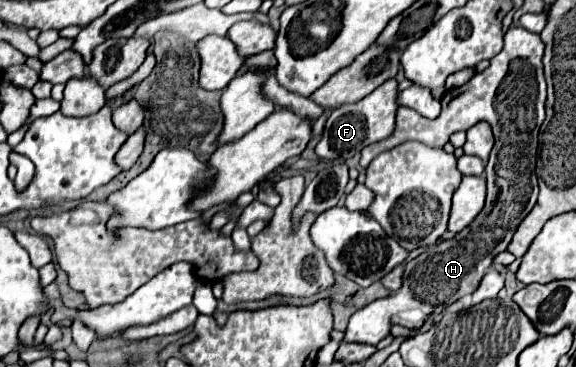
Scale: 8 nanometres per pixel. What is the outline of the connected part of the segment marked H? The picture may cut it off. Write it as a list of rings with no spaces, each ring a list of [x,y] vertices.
[[[511,26],[505,36],[503,50],[491,60],[489,68],[475,74],[461,88],[447,90],[441,98],[443,110],[435,120],[421,118],[415,110],[401,106],[397,110],[397,128],[395,132],[377,144],[365,146],[361,150],[361,168],[367,168],[369,162],[407,140],[417,140],[429,146],[443,148],[449,142],[449,136],[459,130],[469,130],[471,124],[487,120],[495,130],[495,154],[489,156],[485,166],[487,178],[487,204],[477,214],[477,218],[455,238],[449,238],[415,260],[405,264],[403,286],[393,292],[389,298],[375,300],[359,308],[345,330],[347,342],[379,344],[385,336],[391,334],[391,326],[399,324],[407,329],[418,329],[429,316],[441,314],[457,298],[477,290],[483,274],[493,262],[493,256],[503,252],[513,238],[519,222],[531,212],[537,202],[537,174],[535,174],[535,154],[537,154],[537,134],[545,120],[545,98],[547,84],[543,76],[543,50],[545,44],[539,34],[533,34],[521,26]]]

